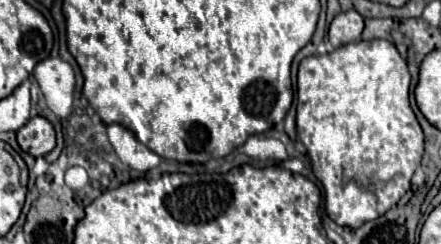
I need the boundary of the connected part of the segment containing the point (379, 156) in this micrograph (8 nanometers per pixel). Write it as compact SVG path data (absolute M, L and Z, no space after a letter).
M359 40L355 44L341 46L341 48L333 50L331 54L315 54L315 56L301 60L299 74L297 74L297 134L299 134L299 140L307 148L307 156L311 160L313 174L323 184L325 200L327 200L327 214L333 222L337 222L341 226L349 226L349 228L361 228L365 222L383 216L411 188L411 176L415 174L415 170L421 164L425 140L423 140L423 130L421 130L417 116L409 102L409 86L411 86L411 74L407 72L407 62L399 56L399 52L395 52L395 44L391 44L389 40L369 40L369 42Z

